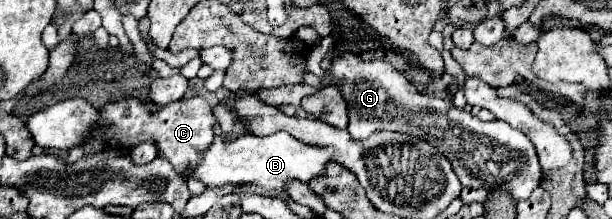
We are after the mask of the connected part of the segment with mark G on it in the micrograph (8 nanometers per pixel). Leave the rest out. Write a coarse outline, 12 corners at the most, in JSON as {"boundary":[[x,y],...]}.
{"boundary":[[340,52],[326,72],[348,132],[418,136],[462,186],[540,184],[526,134],[420,94],[390,62]]}

